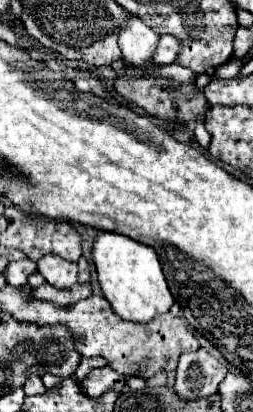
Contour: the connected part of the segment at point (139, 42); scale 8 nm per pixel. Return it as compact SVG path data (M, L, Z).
M138 16L128 18L128 24L120 30L120 50L122 58L132 64L144 64L152 60L152 52L156 50L158 34L148 28Z

